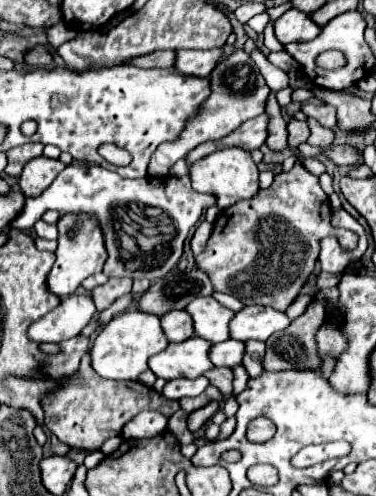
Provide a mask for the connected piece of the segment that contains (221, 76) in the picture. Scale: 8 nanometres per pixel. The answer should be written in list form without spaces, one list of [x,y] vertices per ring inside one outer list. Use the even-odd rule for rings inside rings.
[[[243,50],[233,52],[229,58],[225,58],[219,64],[219,68],[215,68],[215,72],[211,72],[211,96],[209,96],[209,100],[205,100],[203,108],[199,108],[199,114],[191,120],[191,124],[187,124],[187,128],[183,130],[183,136],[179,136],[179,140],[175,140],[173,144],[161,144],[155,150],[155,154],[151,156],[147,174],[149,176],[167,176],[169,168],[177,160],[185,158],[201,142],[219,140],[219,138],[227,136],[229,132],[233,132],[245,120],[251,120],[251,118],[263,114],[269,92],[271,90],[265,84],[263,76],[261,76],[259,68],[255,66],[255,62],[251,60],[251,56],[245,54]]]

